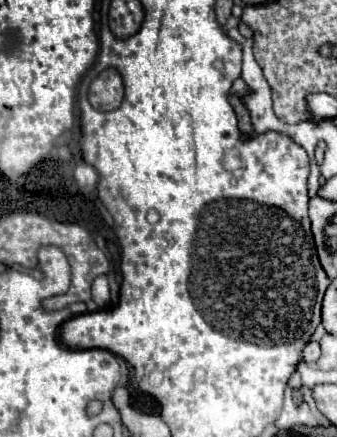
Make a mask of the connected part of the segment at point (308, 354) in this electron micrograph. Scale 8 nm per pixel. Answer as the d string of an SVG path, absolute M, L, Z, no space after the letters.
M309 342L309 344L305 346L305 350L303 350L303 360L305 360L307 364L311 364L311 362L317 362L319 356L321 356L321 346L319 346L319 342Z

